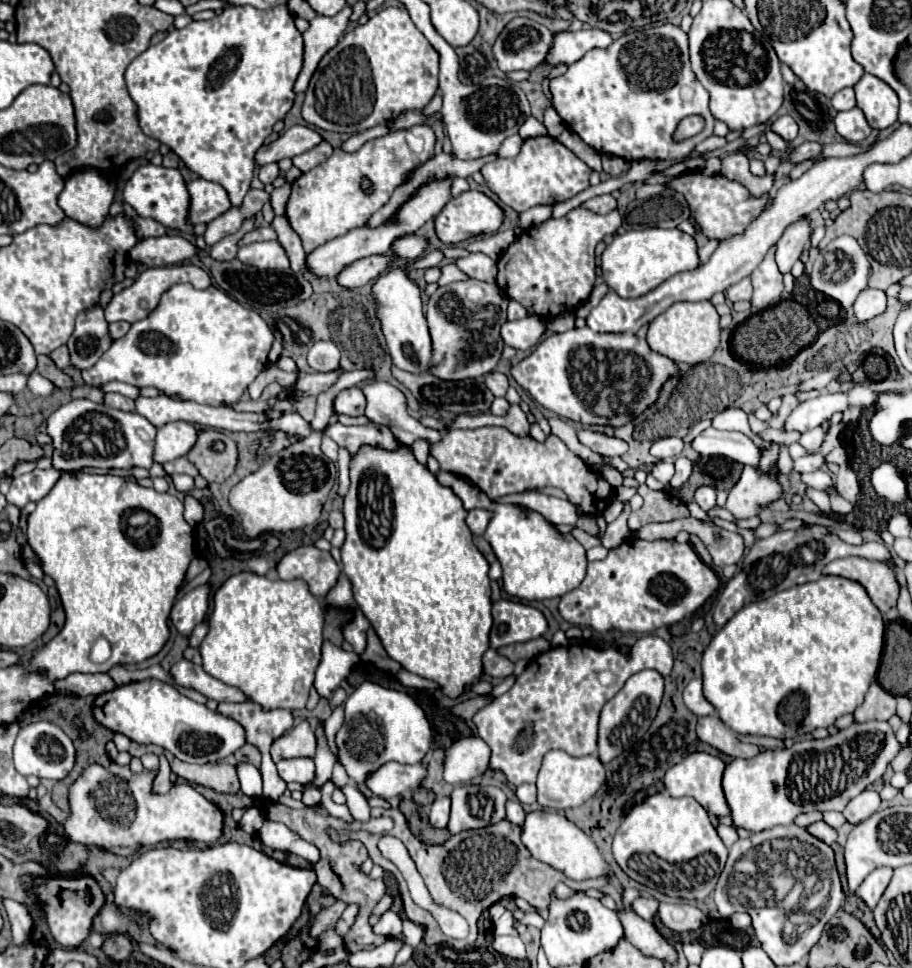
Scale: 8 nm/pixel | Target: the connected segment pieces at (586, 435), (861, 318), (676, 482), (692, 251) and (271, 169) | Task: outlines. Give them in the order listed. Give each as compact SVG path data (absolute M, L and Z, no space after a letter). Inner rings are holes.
M578 430L578 440L592 448L598 454L604 456L622 456L628 450L628 444L620 438L614 436L606 436L602 432L594 432L594 430Z
M866 288L858 294L852 310L854 310L854 316L858 318L858 322L866 322L886 310L886 294L882 290Z
M676 458L676 462L674 462L674 466L676 466L676 474L672 476L672 480L670 480L670 486L672 488L680 488L688 478L690 478L690 472L692 472L692 462L688 460L688 458Z
M630 230L624 234L616 234L602 252L602 278L618 296L638 298L660 286L670 276L684 270L694 270L698 264L700 260L696 252L696 242L682 230Z
M266 164L266 166L262 166L260 172L258 172L258 178L260 178L264 184L272 184L278 176L280 176L278 164Z

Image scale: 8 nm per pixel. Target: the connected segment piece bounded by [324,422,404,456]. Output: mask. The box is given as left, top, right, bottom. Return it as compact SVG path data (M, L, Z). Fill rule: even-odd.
M334 422L324 428L324 434L330 436L338 446L346 448L350 456L356 456L362 446L374 446L384 450L398 450L400 444L398 438L392 434L388 426L368 424L368 426L344 426L340 422Z

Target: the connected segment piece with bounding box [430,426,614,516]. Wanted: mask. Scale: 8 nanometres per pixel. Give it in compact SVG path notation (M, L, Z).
M498 426L450 430L430 446L430 454L440 462L442 470L468 478L488 498L524 492L530 488L556 486L568 494L568 500L578 508L580 514L602 516L614 494L614 488L602 478L602 474L590 470L580 456L576 456L560 438L552 434L546 438L546 442L538 442L530 436L516 436Z

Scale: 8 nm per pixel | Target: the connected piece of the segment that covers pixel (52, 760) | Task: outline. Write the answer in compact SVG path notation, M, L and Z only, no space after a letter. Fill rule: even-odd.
M34 722L24 728L20 728L16 744L14 744L14 768L22 776L38 776L38 778L48 778L48 780L62 780L66 774L74 768L74 758L76 750L72 740L62 732L52 722Z

